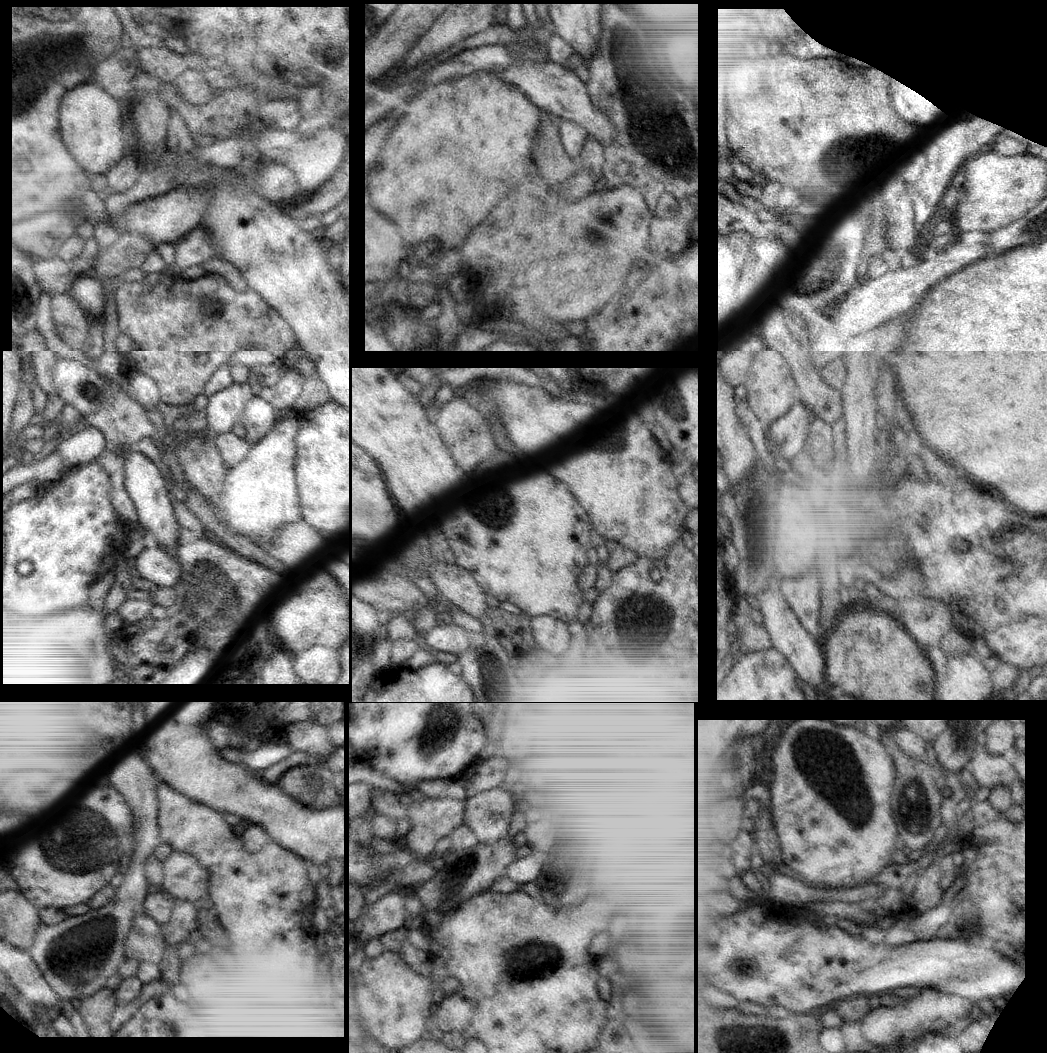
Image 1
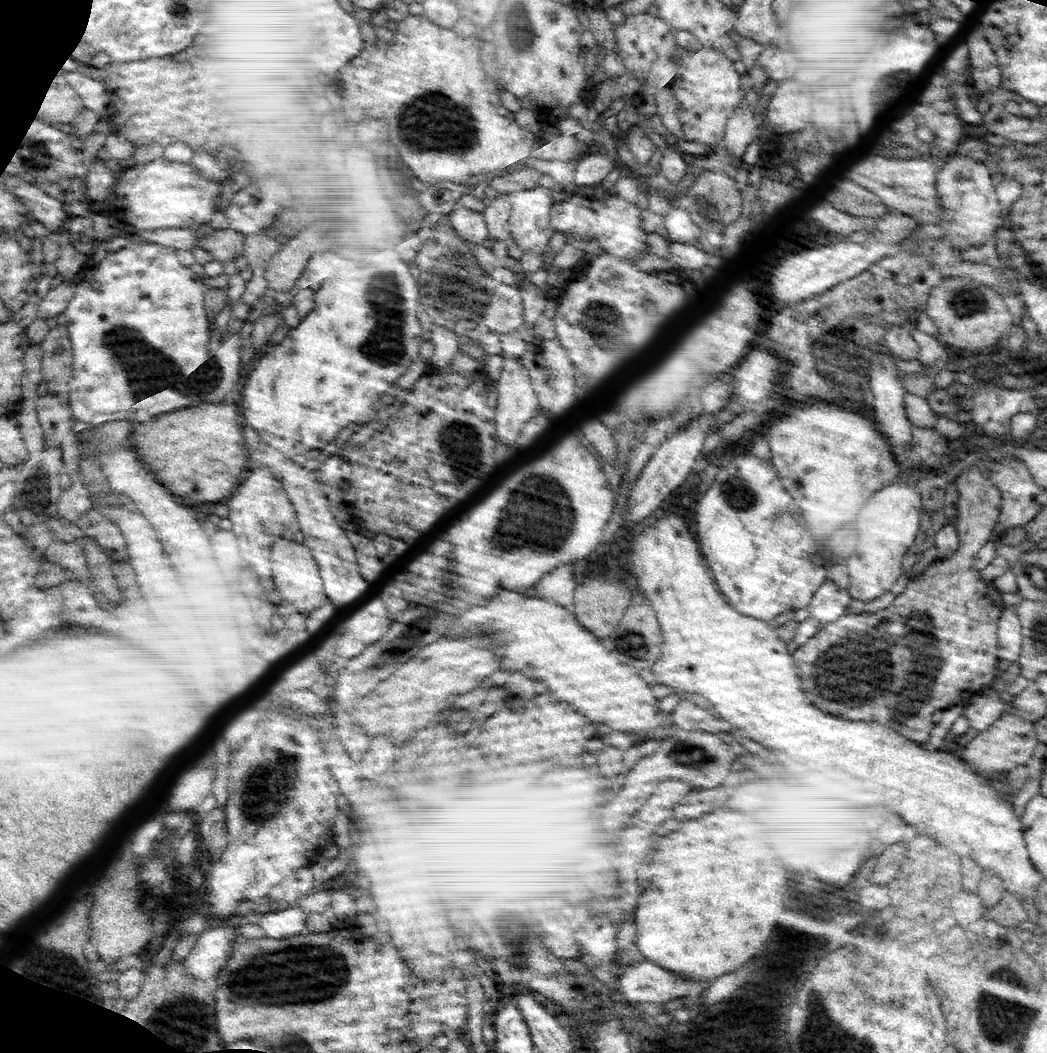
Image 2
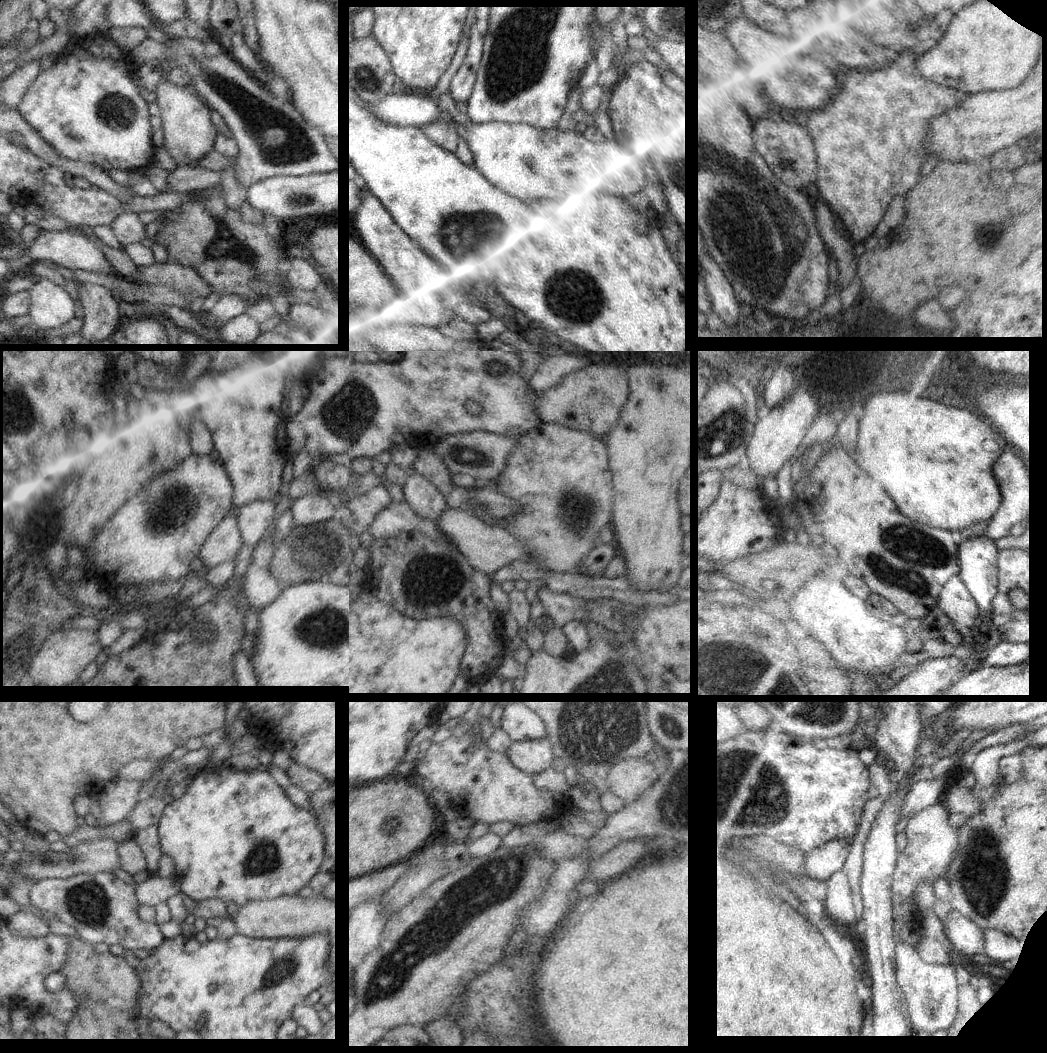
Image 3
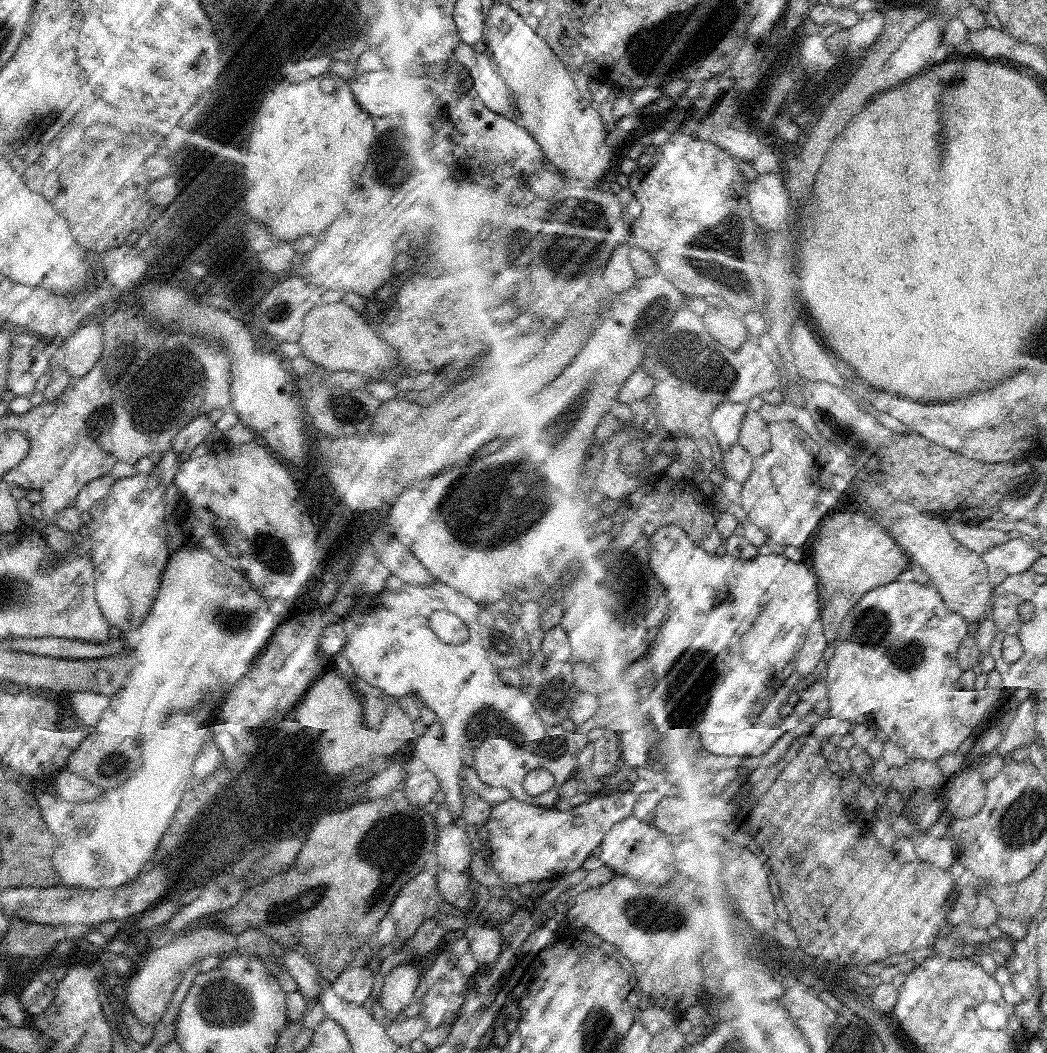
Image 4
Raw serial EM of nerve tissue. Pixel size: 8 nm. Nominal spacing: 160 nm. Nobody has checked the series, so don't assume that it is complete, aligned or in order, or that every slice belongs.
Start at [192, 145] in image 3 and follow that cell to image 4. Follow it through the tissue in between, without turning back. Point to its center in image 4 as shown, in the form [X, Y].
[151, 988]

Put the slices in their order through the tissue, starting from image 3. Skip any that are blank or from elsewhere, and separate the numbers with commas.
3, 4, 2, 1

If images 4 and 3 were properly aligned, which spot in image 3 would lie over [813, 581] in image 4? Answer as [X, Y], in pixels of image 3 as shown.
[365, 784]

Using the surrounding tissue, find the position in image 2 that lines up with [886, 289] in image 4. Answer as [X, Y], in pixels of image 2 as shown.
[145, 757]

